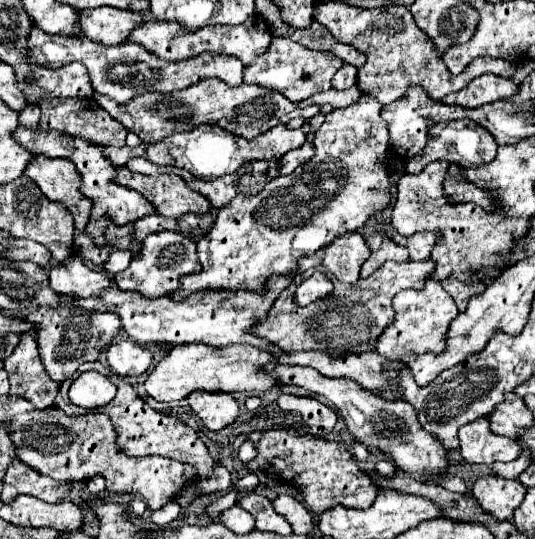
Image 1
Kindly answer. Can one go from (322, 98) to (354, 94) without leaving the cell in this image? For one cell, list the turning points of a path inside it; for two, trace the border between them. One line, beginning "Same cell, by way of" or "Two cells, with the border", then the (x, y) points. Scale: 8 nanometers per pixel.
Same cell, by way of (338, 98)

